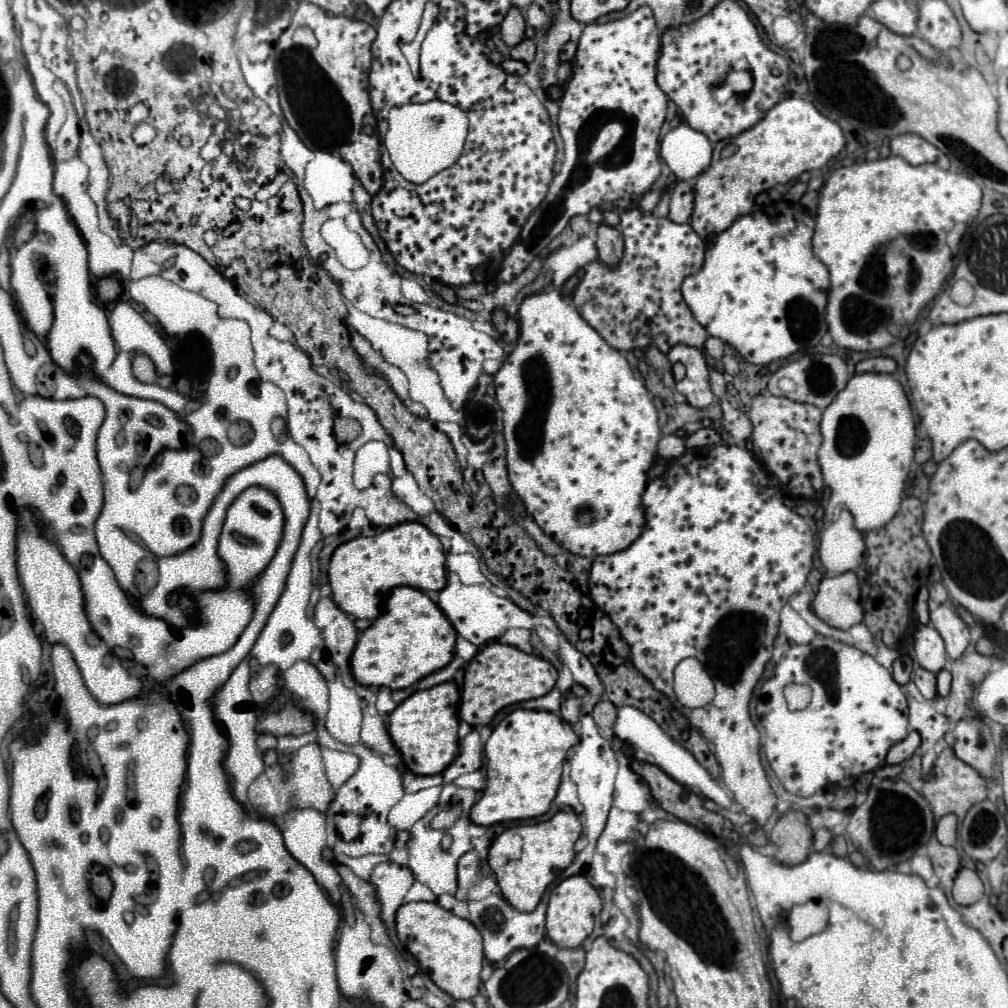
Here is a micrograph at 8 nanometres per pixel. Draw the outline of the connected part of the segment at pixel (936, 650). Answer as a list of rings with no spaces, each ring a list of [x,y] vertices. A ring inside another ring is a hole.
[[[920,624],[914,632],[914,642],[912,642],[912,652],[918,658],[920,666],[930,670],[930,672],[940,672],[946,664],[946,650],[944,650],[944,640],[936,632],[934,626],[930,624]]]

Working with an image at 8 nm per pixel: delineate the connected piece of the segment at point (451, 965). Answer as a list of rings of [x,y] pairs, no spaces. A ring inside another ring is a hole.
[[[408,902],[402,904],[396,914],[396,930],[400,942],[420,962],[422,970],[438,988],[456,1000],[472,1000],[480,992],[484,950],[480,932],[476,932],[476,926],[470,920],[454,916],[436,902]]]

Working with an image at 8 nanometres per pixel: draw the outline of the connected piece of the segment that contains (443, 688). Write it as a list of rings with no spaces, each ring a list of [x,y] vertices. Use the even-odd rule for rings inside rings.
[[[444,682],[428,690],[414,692],[388,716],[388,732],[410,772],[424,776],[440,774],[458,756],[460,752],[458,746],[460,720],[456,718],[458,702],[460,702],[460,690],[456,682]]]

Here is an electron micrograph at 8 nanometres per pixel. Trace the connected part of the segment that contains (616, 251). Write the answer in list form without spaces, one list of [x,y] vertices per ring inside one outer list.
[[[600,224],[598,226],[598,240],[596,240],[596,246],[598,246],[598,254],[600,254],[600,260],[608,266],[614,266],[622,252],[624,252],[624,240],[622,240],[622,234],[616,226],[610,226],[610,224]]]

